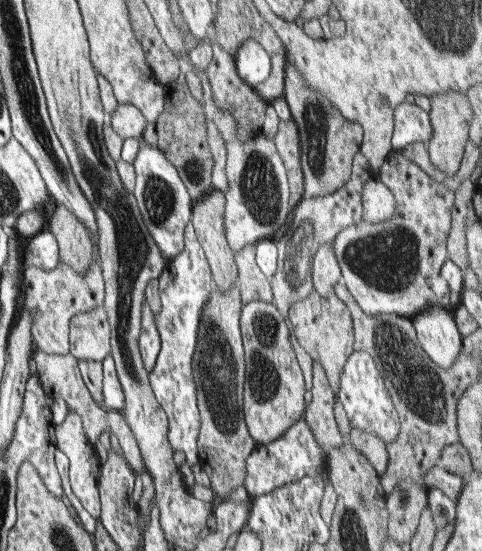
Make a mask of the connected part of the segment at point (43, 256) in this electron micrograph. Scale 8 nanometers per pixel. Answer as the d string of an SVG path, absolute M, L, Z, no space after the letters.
M45 229L33 236L23 250L25 264L29 269L49 271L60 263L60 250L55 235Z

